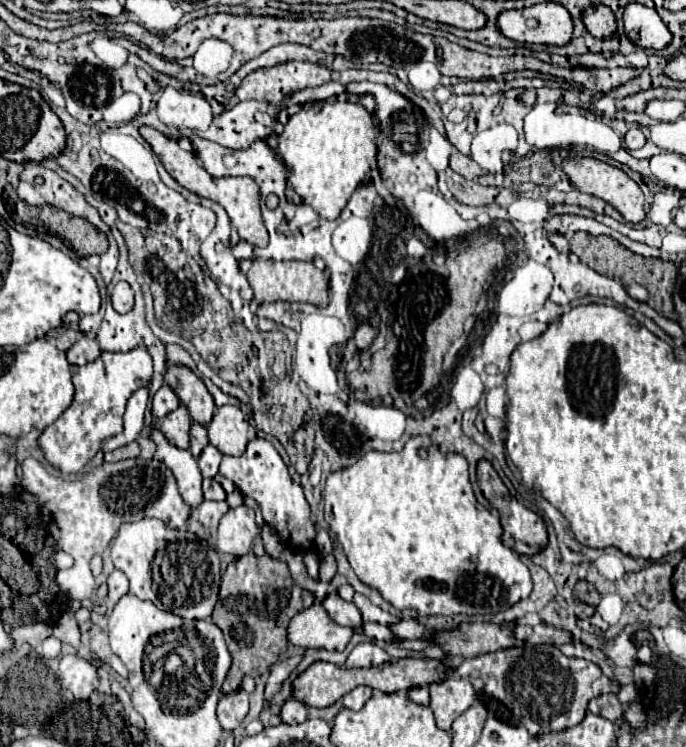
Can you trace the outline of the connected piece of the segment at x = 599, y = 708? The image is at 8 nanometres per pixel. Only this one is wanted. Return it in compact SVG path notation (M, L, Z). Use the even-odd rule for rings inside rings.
M604 694L604 696L592 698L590 704L588 704L588 710L592 714L604 716L604 718L608 718L612 722L616 722L622 716L622 704L618 702L616 694Z

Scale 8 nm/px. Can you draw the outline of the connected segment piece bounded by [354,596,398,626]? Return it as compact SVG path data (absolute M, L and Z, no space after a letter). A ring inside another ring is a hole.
M354 596L354 604L360 608L362 618L364 618L366 622L378 622L378 624L384 624L384 626L388 626L388 624L392 624L392 622L398 622L396 616L390 616L388 612L380 610L380 608L374 606L366 596Z

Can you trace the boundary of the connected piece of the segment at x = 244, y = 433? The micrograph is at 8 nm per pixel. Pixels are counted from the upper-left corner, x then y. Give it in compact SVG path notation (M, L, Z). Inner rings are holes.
M220 406L208 424L210 444L222 454L240 456L248 444L248 426L248 414L244 414L238 406Z

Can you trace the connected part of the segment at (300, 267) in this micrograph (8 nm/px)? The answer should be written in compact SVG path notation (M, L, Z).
M254 260L248 272L248 282L254 290L256 302L308 302L316 306L328 306L328 280L312 262L274 262Z

